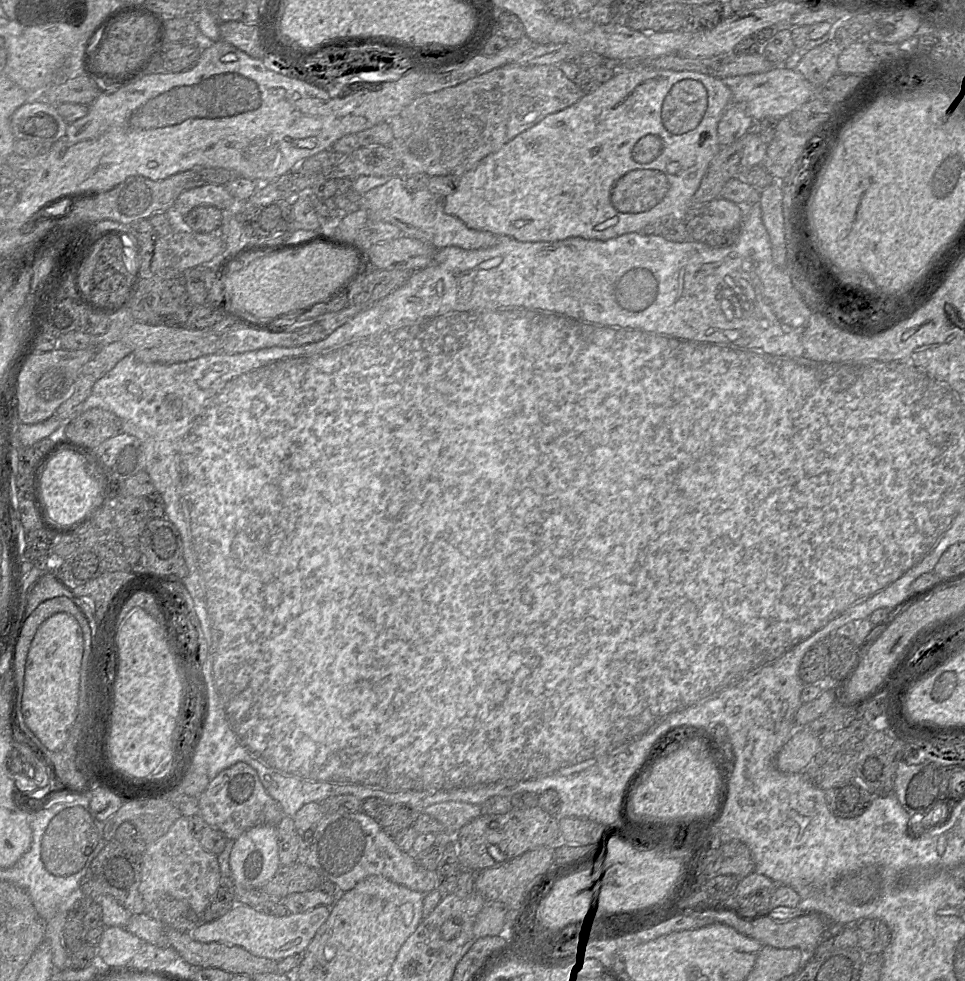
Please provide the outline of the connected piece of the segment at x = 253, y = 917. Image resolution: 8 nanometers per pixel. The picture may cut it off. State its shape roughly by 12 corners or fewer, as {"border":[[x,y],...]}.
{"border":[[236,903],[191,937],[277,962],[302,955],[329,906],[275,916]]}

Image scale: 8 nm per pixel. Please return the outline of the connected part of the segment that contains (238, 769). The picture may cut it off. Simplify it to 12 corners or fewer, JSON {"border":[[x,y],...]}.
{"border":[[237,762],[198,796],[199,814],[228,840],[276,825],[281,806]]}

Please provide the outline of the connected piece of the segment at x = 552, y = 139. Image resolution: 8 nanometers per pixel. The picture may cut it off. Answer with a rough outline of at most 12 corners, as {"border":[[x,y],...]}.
{"border":[[621,66],[444,211],[608,240],[692,205],[730,81]]}

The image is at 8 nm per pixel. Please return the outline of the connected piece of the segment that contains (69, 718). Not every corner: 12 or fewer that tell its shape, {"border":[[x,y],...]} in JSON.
{"border":[[46,619],[30,644],[21,711],[49,751],[76,719],[82,629]]}

